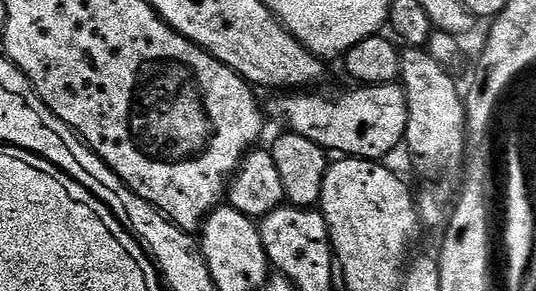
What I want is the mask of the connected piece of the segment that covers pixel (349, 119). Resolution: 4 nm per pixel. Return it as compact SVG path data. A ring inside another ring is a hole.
M399 82L378 83L375 85L360 85L357 91L344 91L337 99L315 99L308 93L288 93L280 103L280 111L288 122L287 130L294 135L301 135L318 146L325 152L340 151L341 156L353 159L387 160L387 155L404 143L404 134L408 128L408 102L403 86Z

